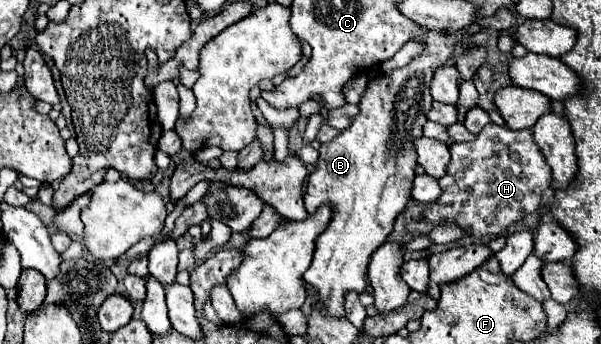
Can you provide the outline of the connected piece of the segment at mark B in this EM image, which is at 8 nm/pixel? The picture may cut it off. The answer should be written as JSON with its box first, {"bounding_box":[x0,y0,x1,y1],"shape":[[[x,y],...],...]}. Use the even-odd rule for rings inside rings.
{"bounding_box":[304,23,480,317],"shape":[[[472,23],[456,33],[428,29],[422,37],[414,39],[424,45],[422,55],[414,57],[402,69],[392,69],[372,79],[358,101],[360,113],[352,119],[350,127],[318,149],[320,157],[316,171],[308,177],[304,205],[308,213],[314,213],[322,203],[328,203],[332,207],[332,219],[316,239],[312,267],[304,273],[304,281],[318,291],[318,301],[324,303],[328,315],[344,317],[342,299],[346,291],[364,293],[372,253],[392,233],[396,215],[410,199],[416,167],[412,141],[422,137],[426,113],[432,107],[428,89],[434,71],[450,59],[454,45],[466,33],[474,35],[478,31],[480,27]]]}

